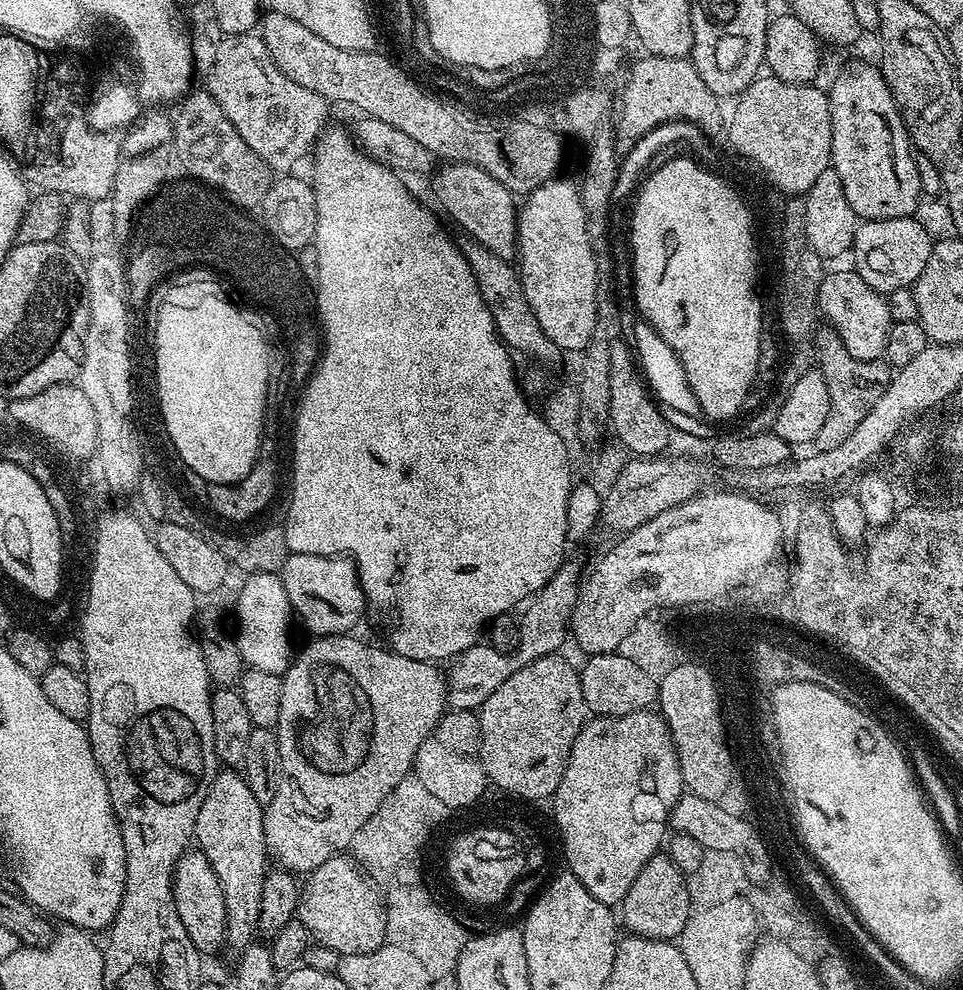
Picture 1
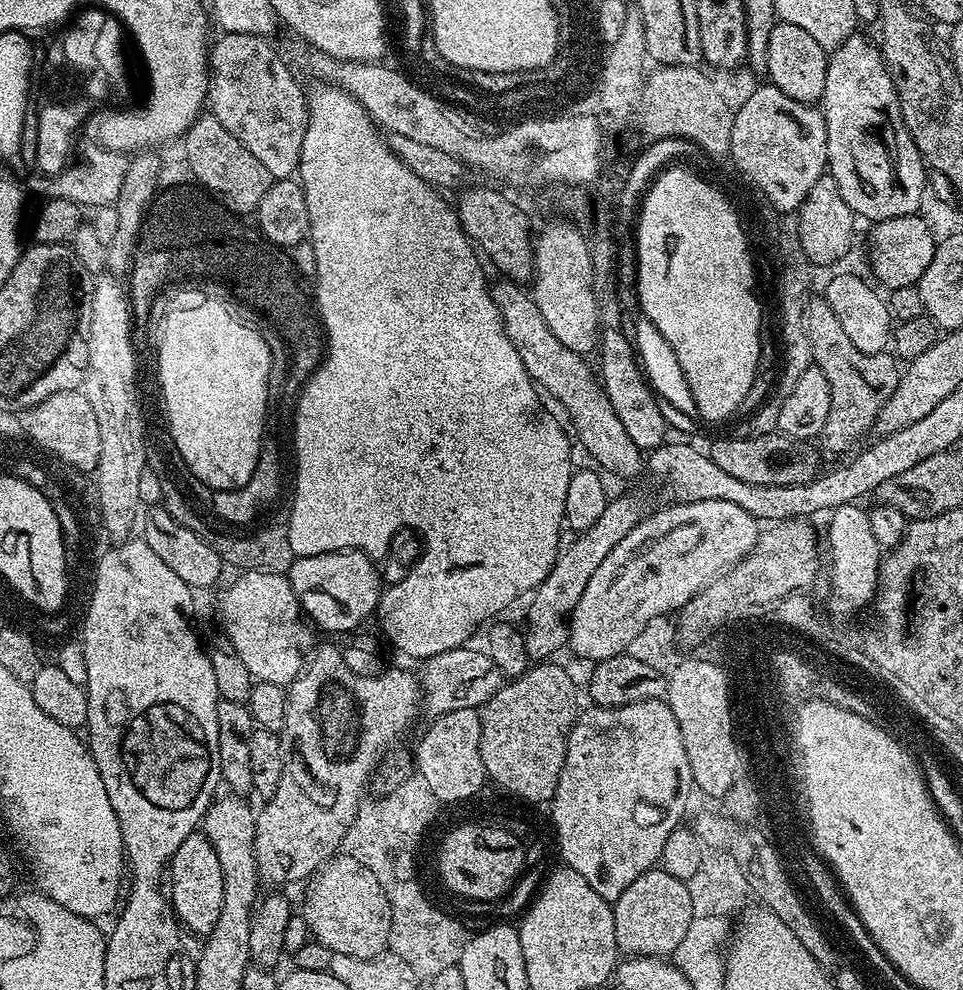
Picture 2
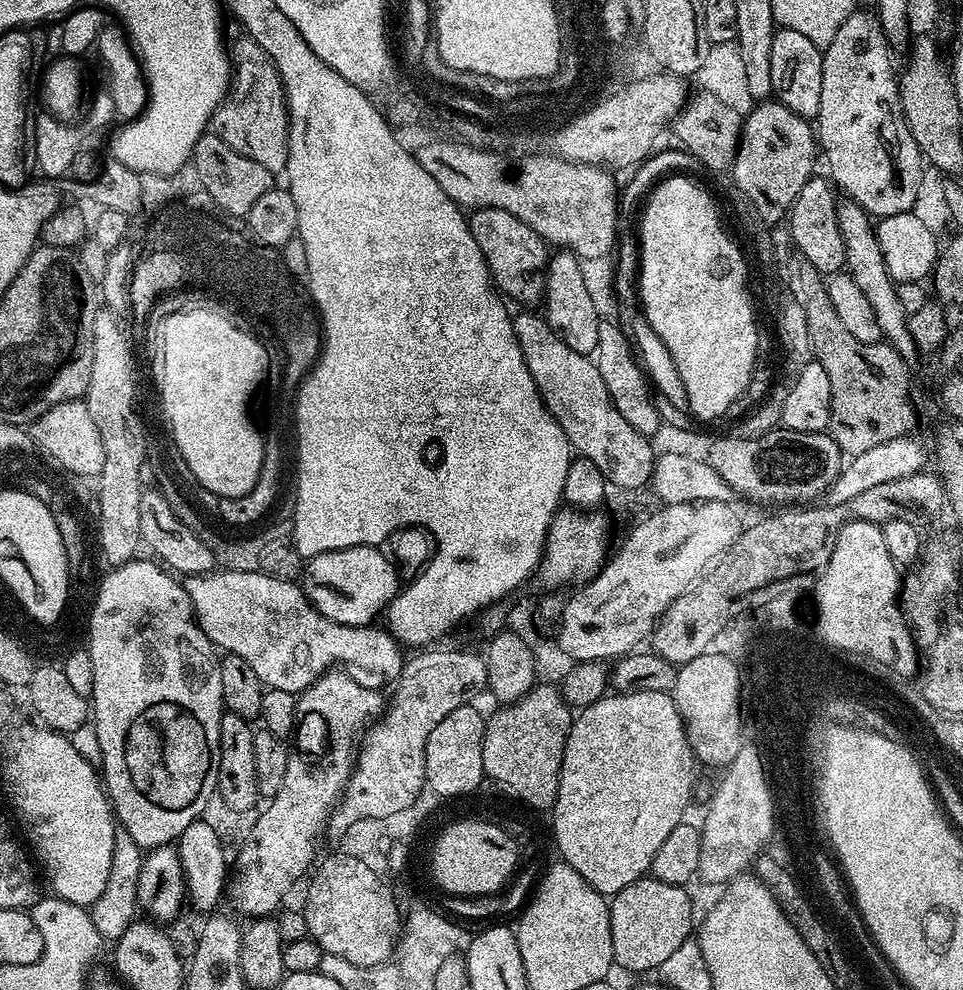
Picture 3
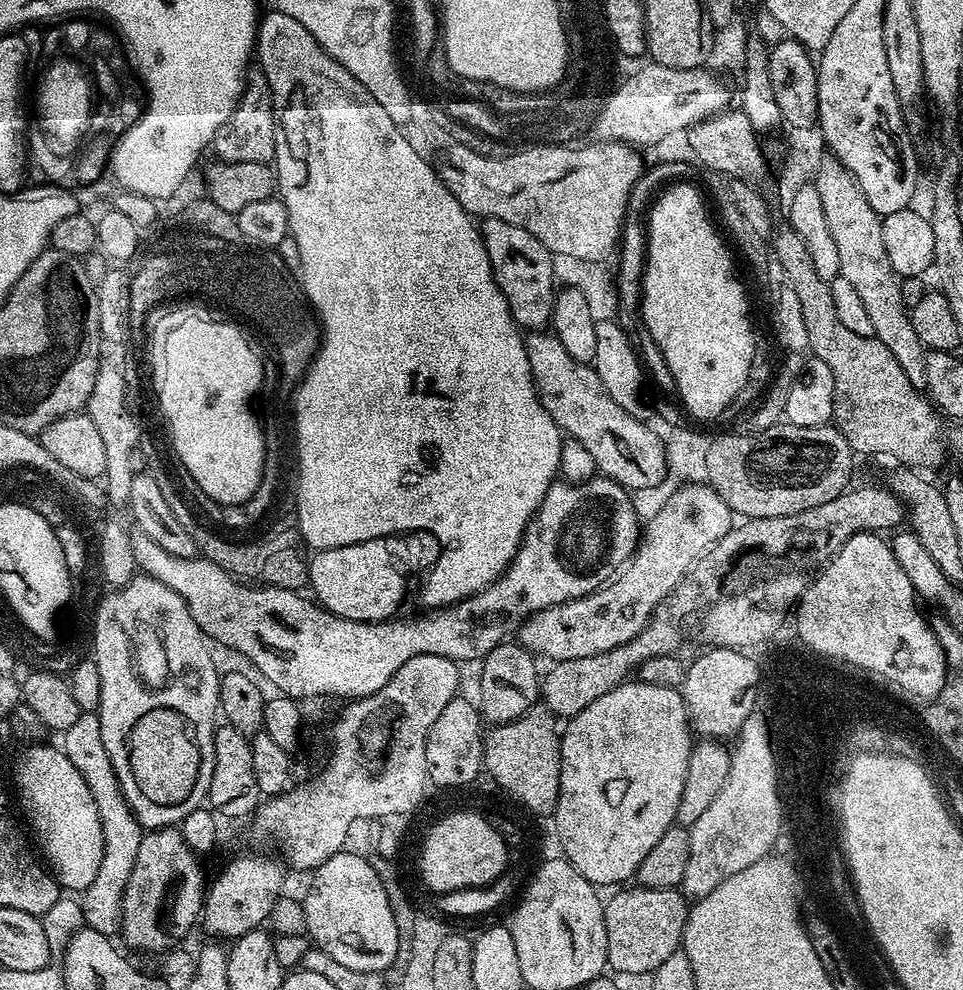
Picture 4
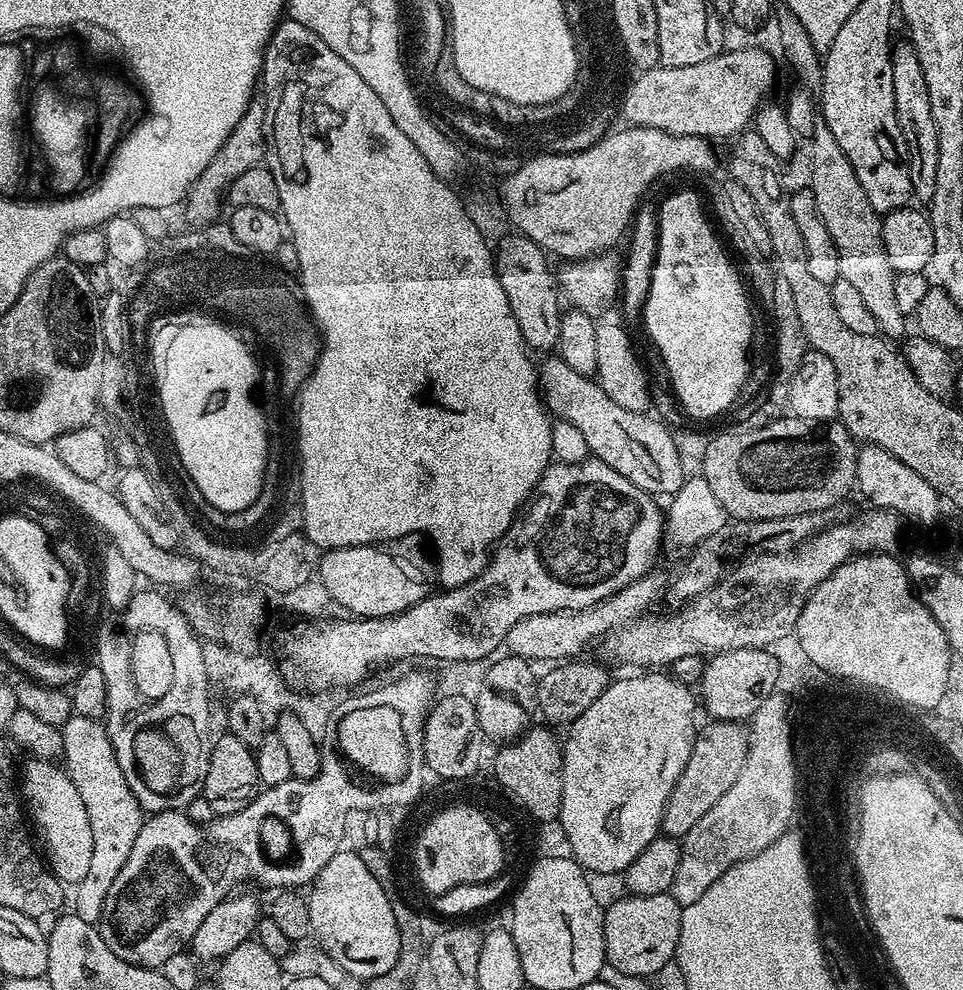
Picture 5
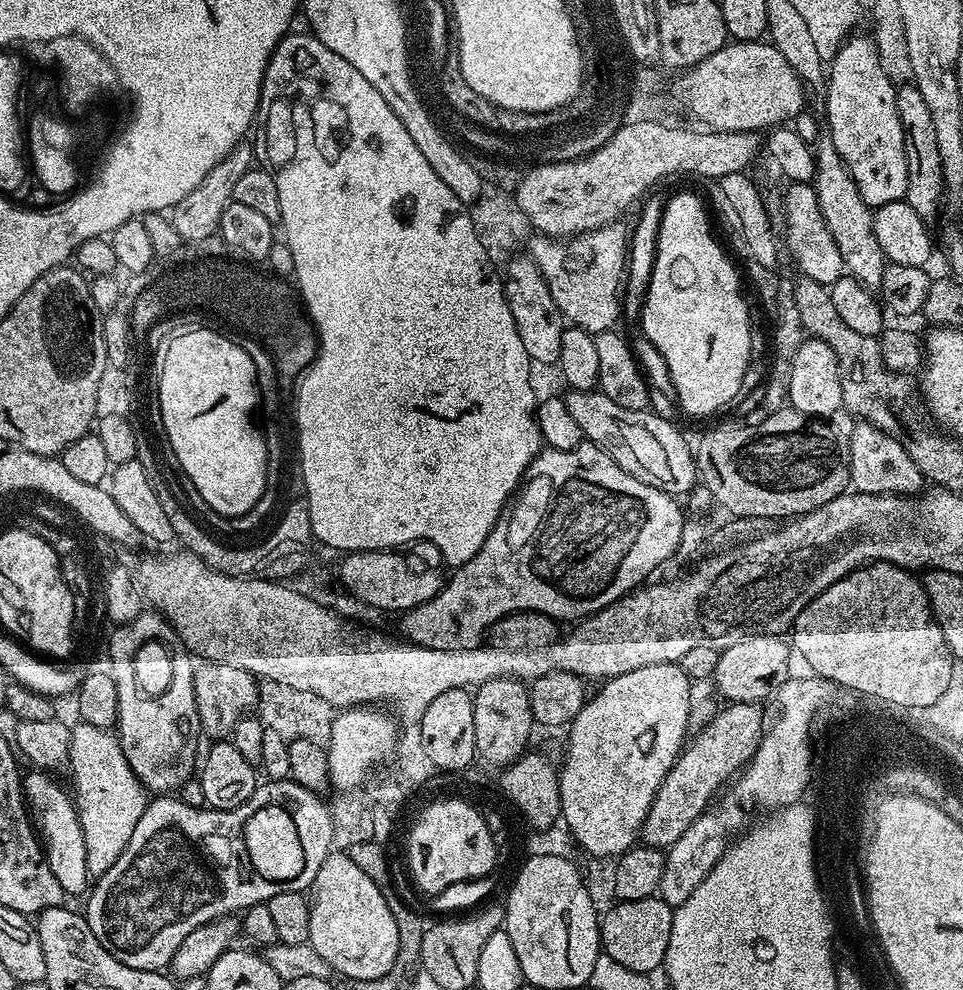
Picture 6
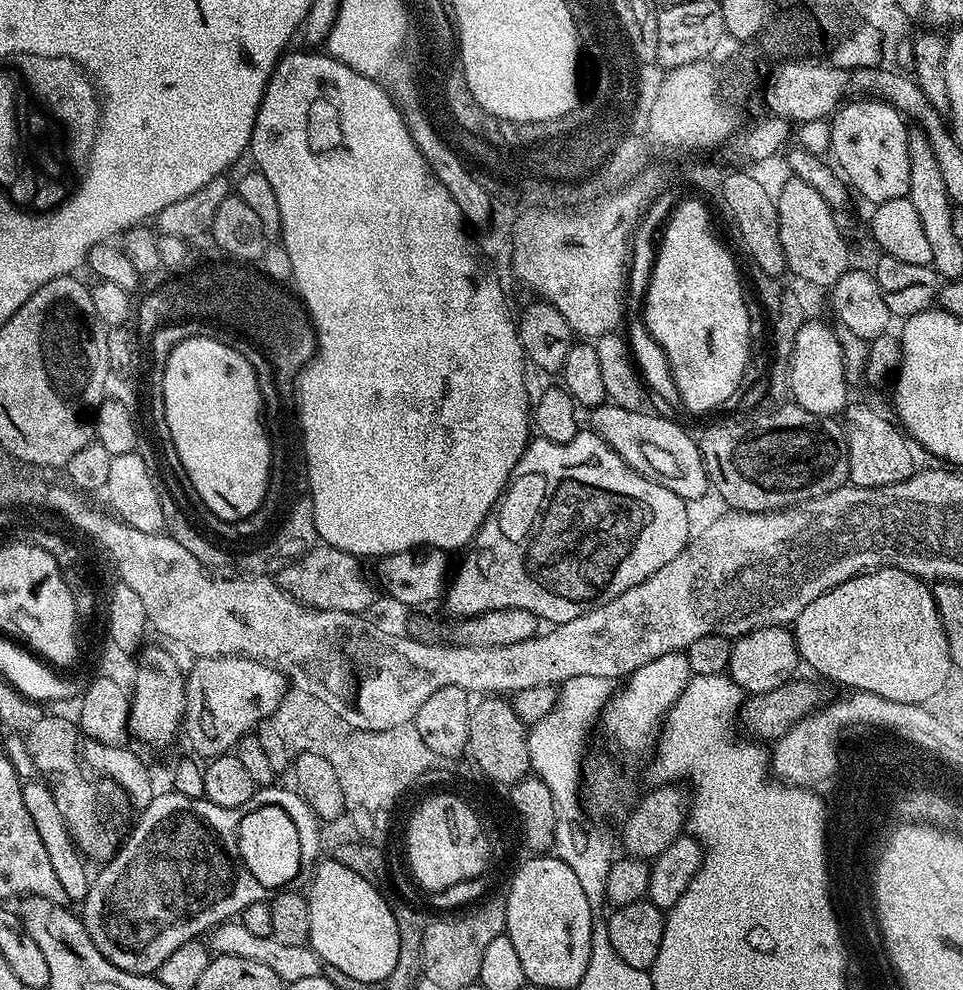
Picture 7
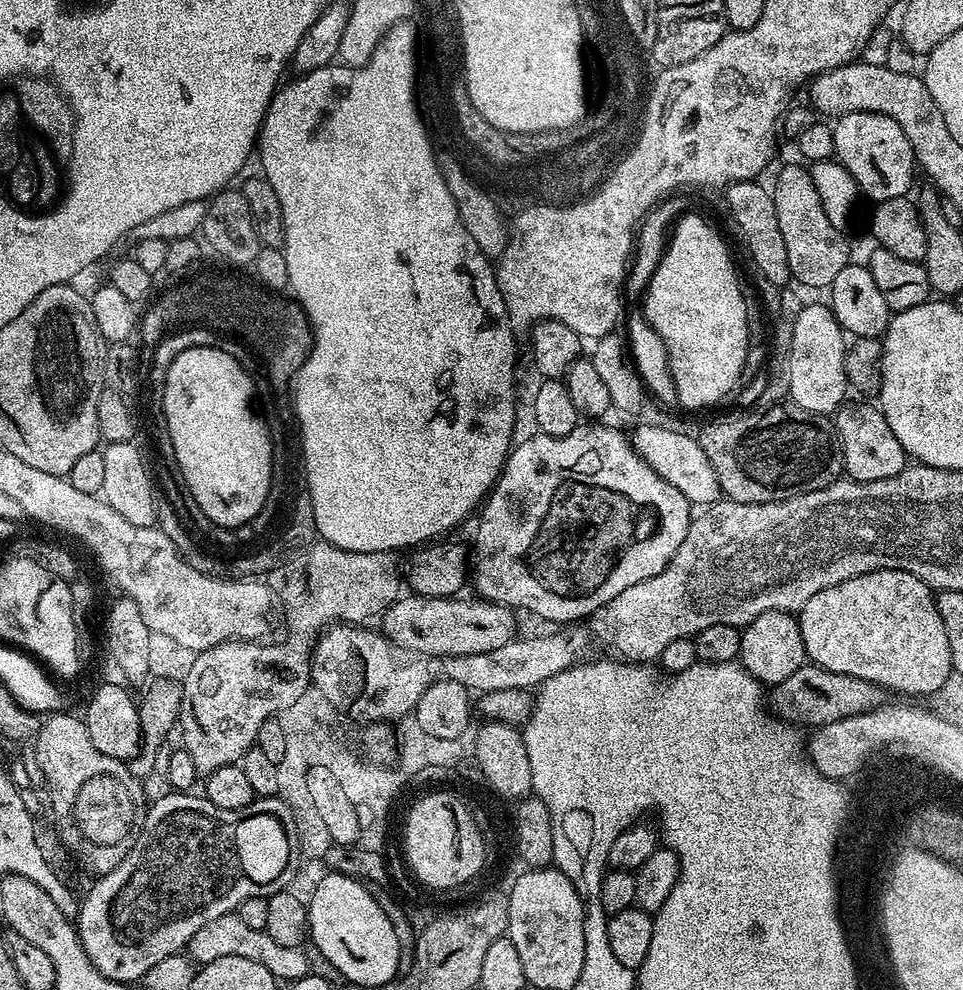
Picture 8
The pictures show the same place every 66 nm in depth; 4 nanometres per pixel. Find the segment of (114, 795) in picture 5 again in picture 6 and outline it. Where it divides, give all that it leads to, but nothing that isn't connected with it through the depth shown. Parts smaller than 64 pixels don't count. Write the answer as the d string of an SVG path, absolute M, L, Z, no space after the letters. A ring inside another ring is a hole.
M83 722L71 725L70 754L66 765L72 771L72 788L76 813L86 838L86 866L89 877L99 878L118 862L138 818L150 802L149 793L134 774L115 731Z

